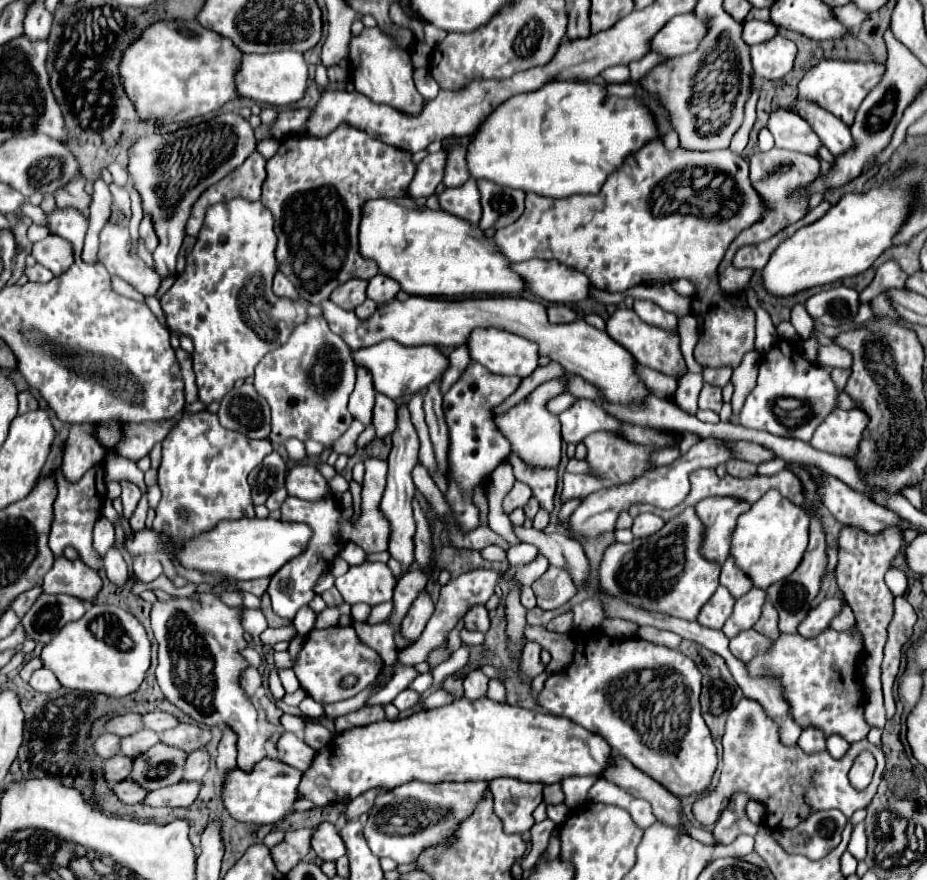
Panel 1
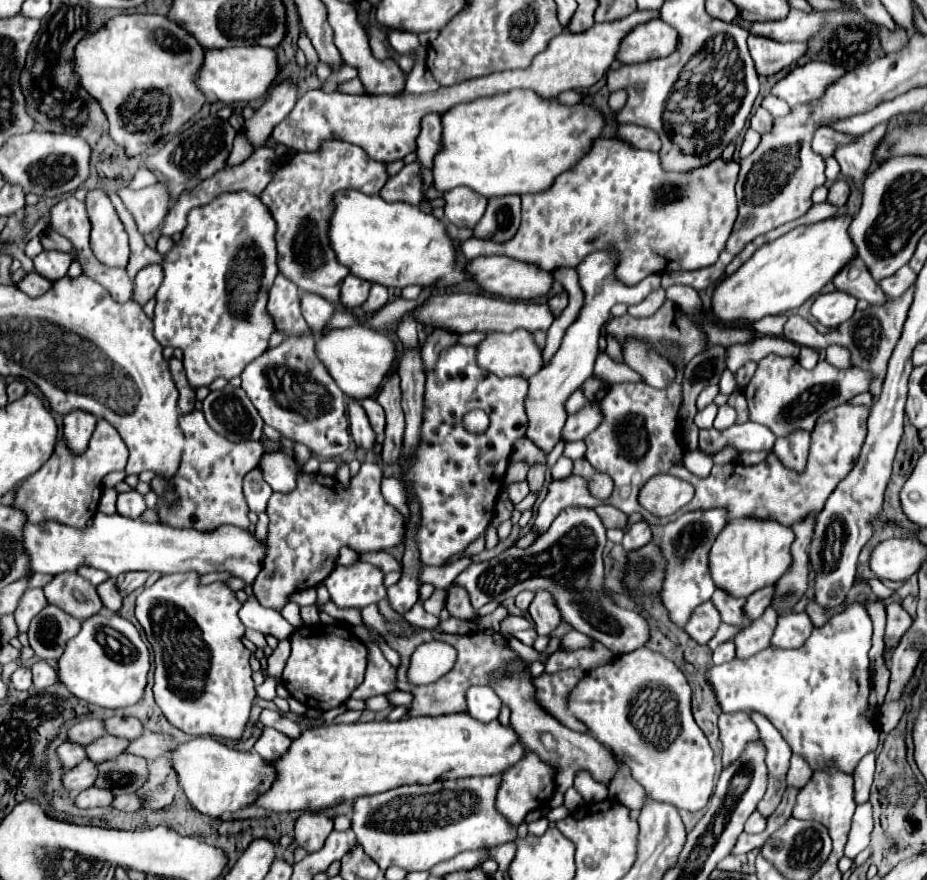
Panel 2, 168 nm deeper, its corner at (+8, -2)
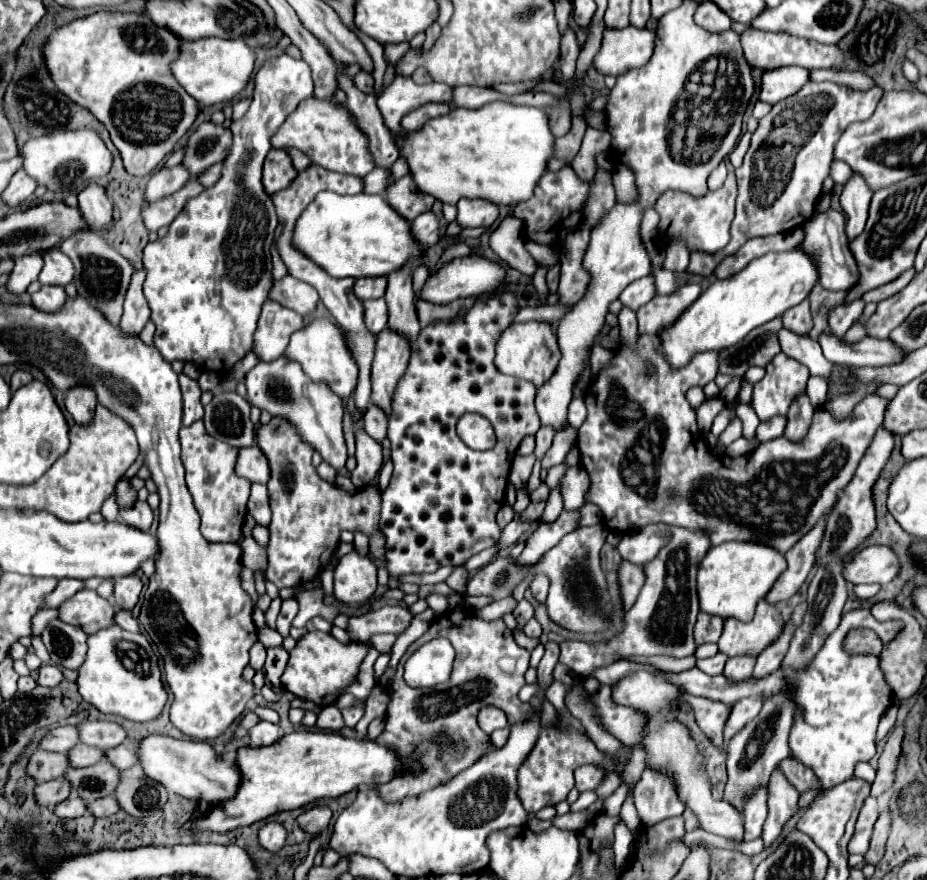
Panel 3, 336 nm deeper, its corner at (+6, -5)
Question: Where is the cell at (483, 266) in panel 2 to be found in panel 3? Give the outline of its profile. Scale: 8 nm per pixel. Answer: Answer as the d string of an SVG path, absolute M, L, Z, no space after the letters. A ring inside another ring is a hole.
M464 256L464 258L454 258L446 262L442 268L438 268L434 274L428 276L420 300L428 300L432 304L446 304L458 298L468 298L468 296L486 296L498 290L498 286L504 282L504 270L500 264L480 258L480 256Z

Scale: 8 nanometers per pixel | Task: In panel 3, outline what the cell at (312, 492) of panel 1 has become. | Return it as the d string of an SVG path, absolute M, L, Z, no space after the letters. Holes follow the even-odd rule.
M256 444L252 448L240 448L234 472L236 472L236 476L246 478L250 482L266 484L268 482L268 460L264 460L264 456Z

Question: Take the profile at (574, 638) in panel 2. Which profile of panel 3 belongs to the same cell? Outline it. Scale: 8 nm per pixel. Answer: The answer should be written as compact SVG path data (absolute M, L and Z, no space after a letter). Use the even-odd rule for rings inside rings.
M656 656L656 660L632 660L632 662L652 664L652 666L660 668L660 670L668 670L668 672L684 672L684 670L690 670L696 666L696 656L688 656L688 658L680 658L680 660Z

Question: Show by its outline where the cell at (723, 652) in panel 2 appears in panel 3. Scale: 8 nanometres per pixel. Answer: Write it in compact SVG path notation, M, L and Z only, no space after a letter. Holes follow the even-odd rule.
M716 654L712 658L706 658L706 660L698 660L698 668L706 674L720 674L724 670L724 664L726 664L726 656L724 654Z

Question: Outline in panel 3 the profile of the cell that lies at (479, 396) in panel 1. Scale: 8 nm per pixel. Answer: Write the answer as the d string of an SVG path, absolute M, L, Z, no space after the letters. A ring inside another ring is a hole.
M496 292L478 300L470 310L454 320L434 320L422 328L410 346L410 360L404 376L398 380L392 396L388 438L392 442L394 472L386 490L382 490L380 530L386 536L388 588L400 586L400 576L416 572L436 572L442 566L462 566L474 554L494 546L502 534L496 524L496 512L502 506L508 474L516 450L526 434L536 434L540 418L534 408L536 386L528 380L506 376L494 366L494 346L500 334L514 322L518 312L516 294ZM476 412L490 420L498 442L492 450L470 450L456 434L456 422L462 414Z

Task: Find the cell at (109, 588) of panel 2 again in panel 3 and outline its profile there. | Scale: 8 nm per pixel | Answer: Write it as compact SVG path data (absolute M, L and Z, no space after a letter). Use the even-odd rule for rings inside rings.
M124 610L116 612L116 624L120 628L128 630L128 632L140 632L140 626L138 626L138 622L134 620L134 616L130 612L124 612Z

